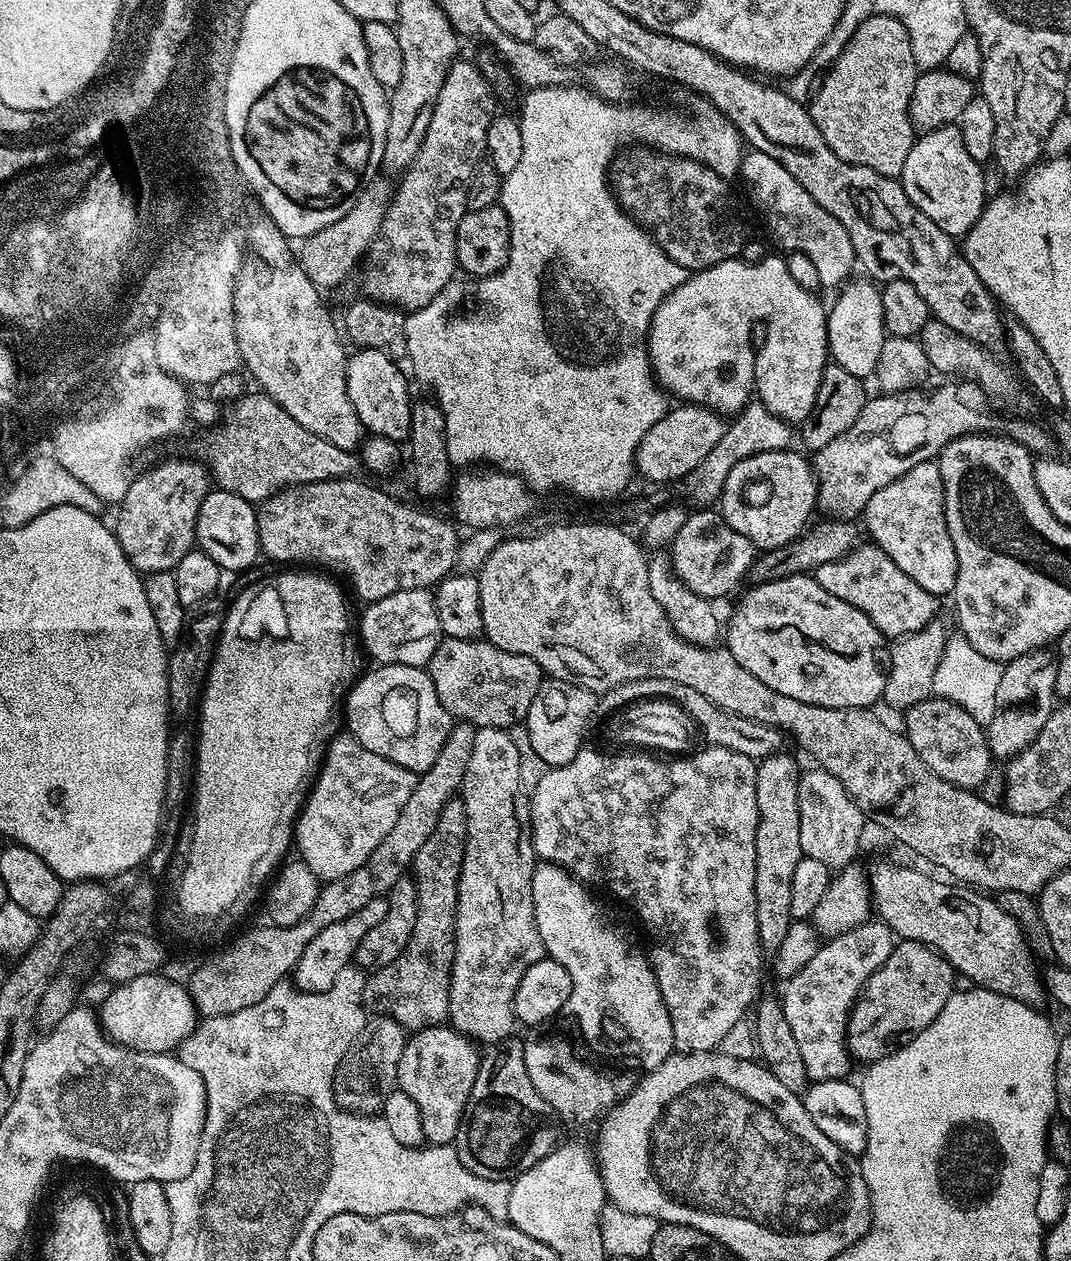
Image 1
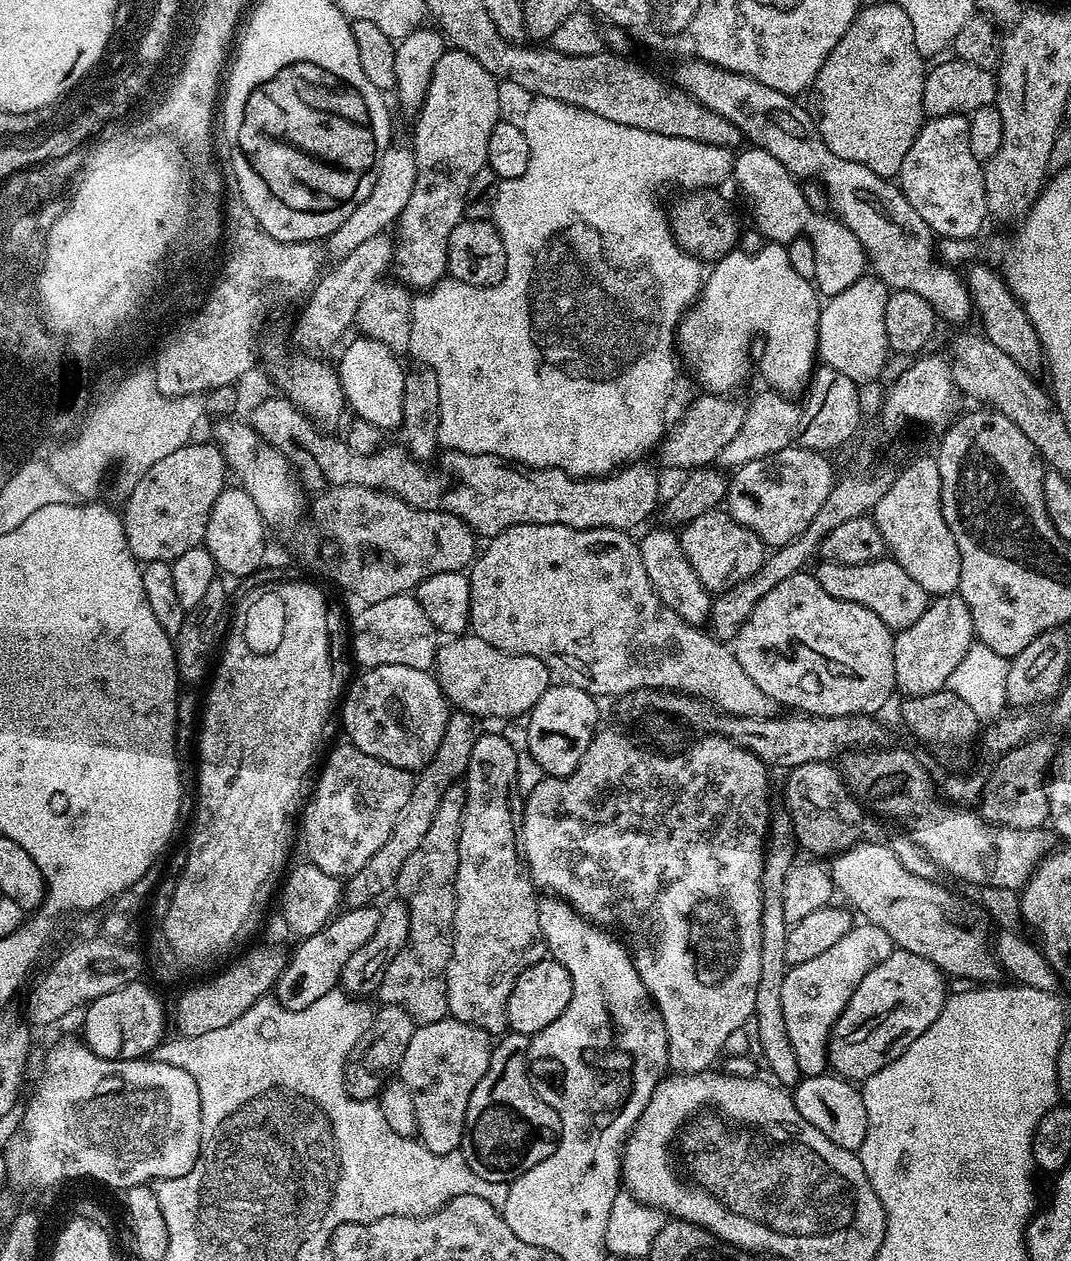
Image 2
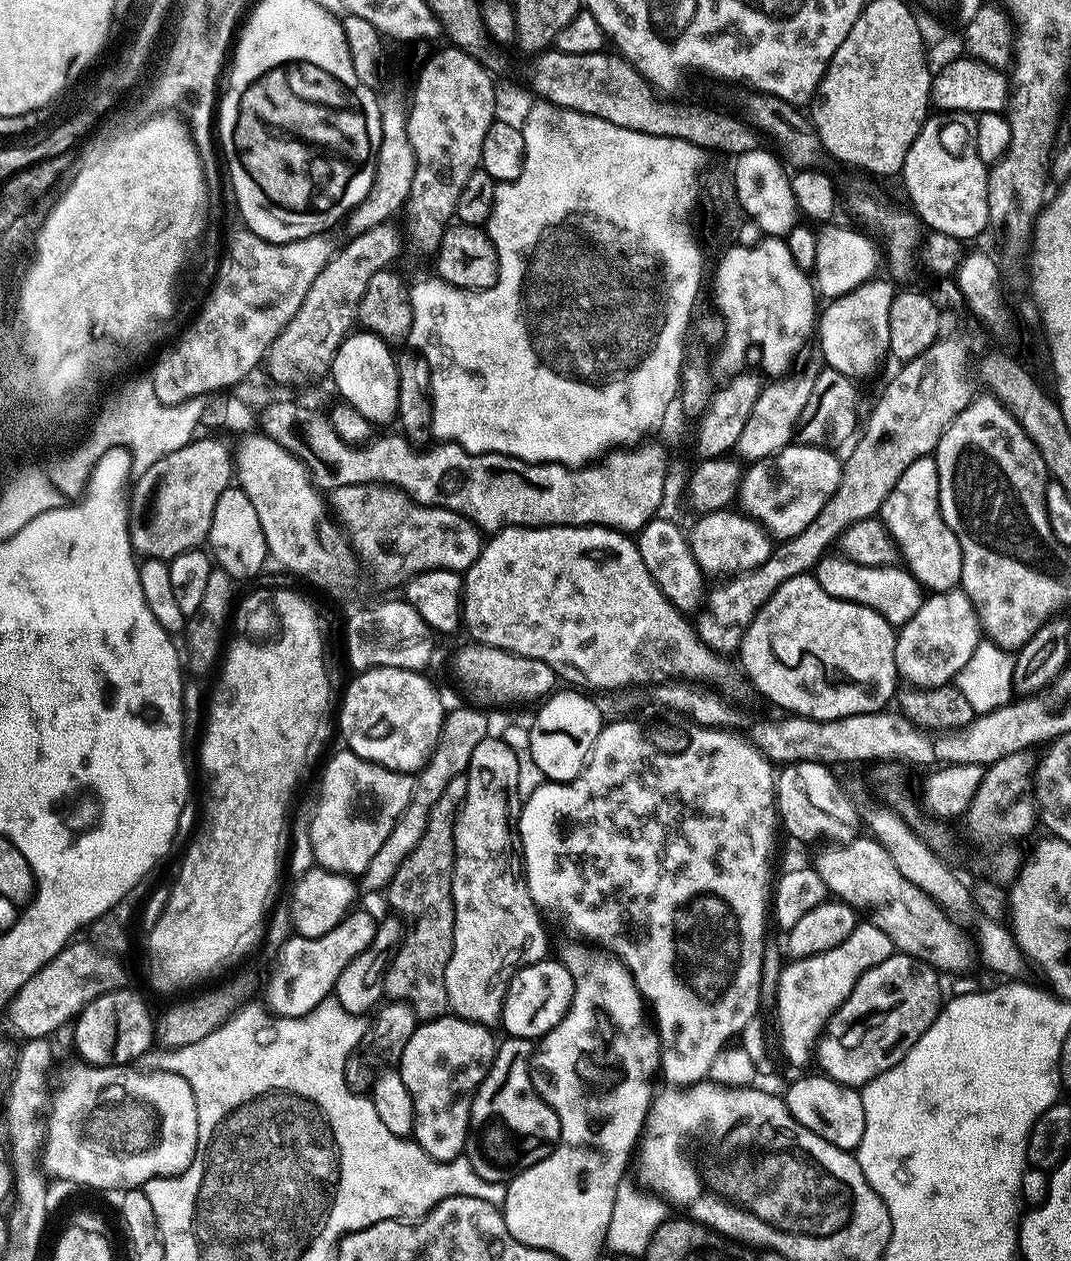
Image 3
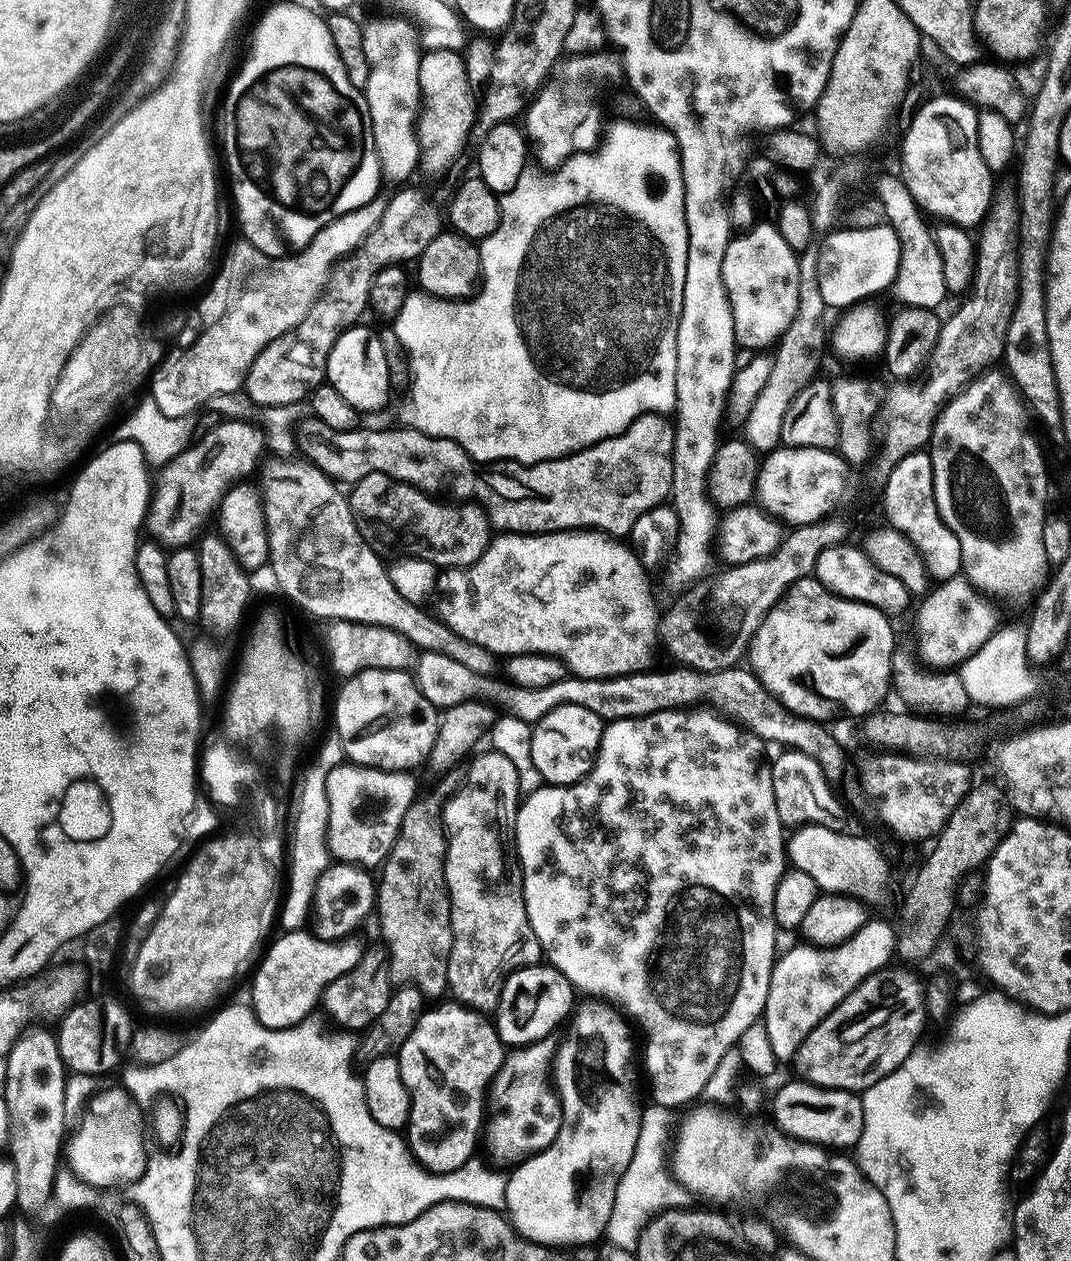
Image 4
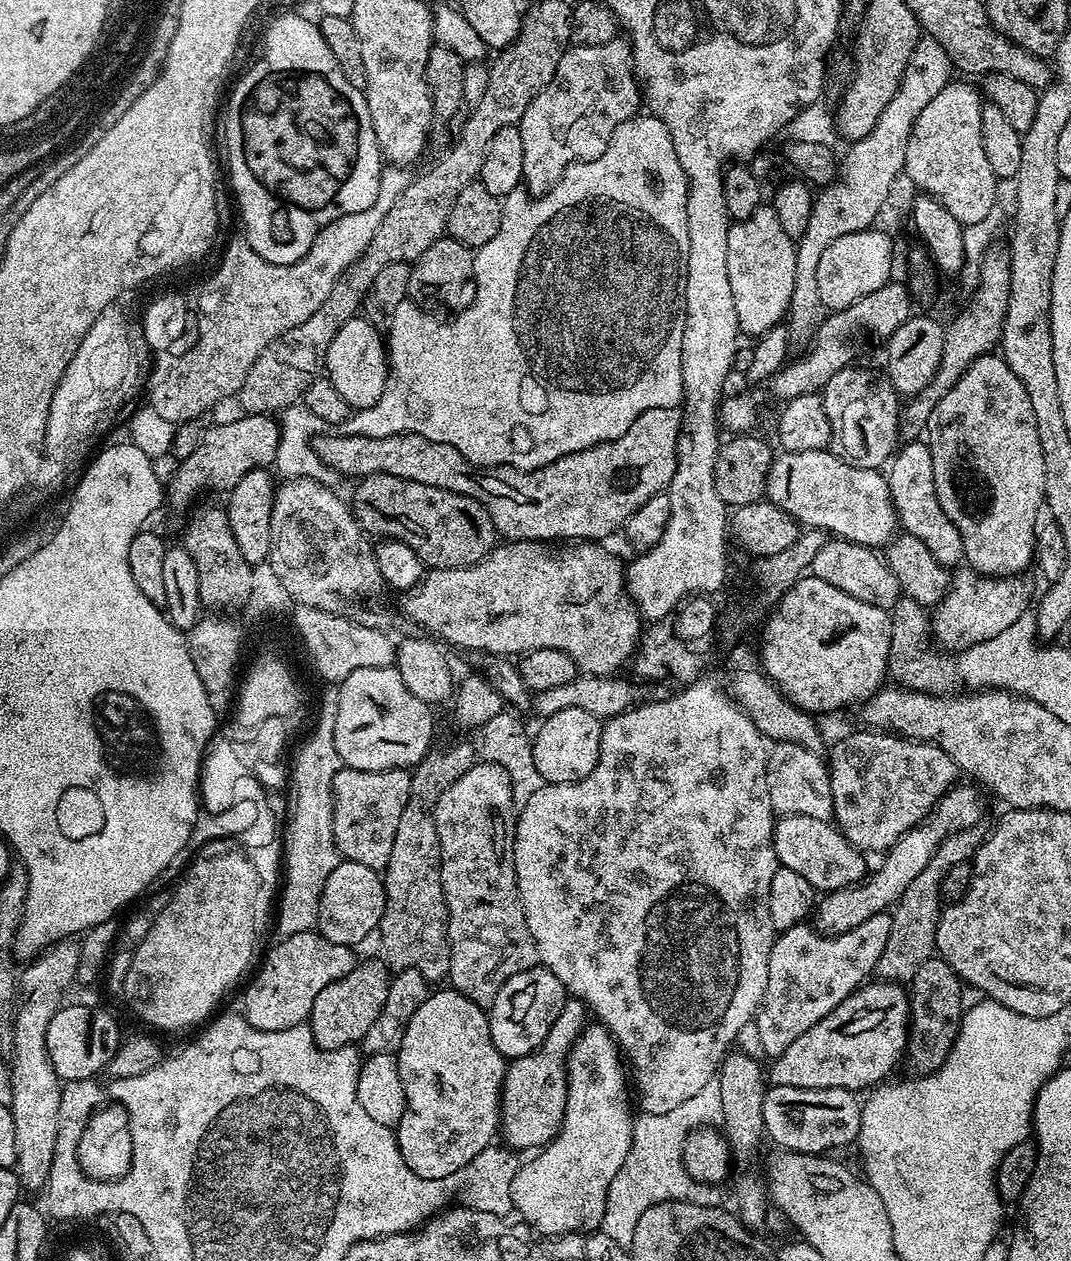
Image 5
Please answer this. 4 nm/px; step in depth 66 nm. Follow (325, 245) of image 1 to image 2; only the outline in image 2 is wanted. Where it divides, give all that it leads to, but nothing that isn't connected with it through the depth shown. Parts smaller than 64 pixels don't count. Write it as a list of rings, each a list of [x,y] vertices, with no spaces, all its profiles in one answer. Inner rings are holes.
[[[389,146],[385,148],[376,162],[376,181],[370,194],[357,206],[354,214],[350,214],[350,218],[346,218],[346,222],[342,222],[342,226],[338,226],[338,230],[334,230],[331,236],[327,237],[326,245],[328,244],[328,252],[332,255],[331,259],[338,261],[346,258],[346,254],[362,246],[362,242],[387,233],[400,219],[406,202],[410,202],[410,194],[414,194],[415,177],[416,154],[411,147]]]

